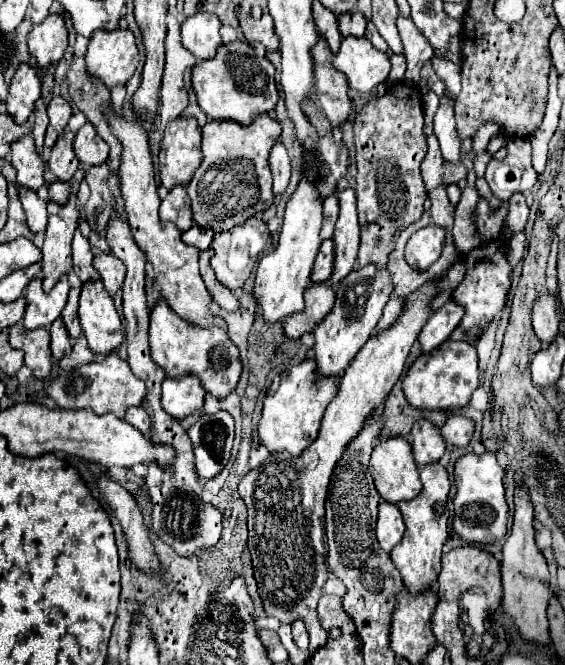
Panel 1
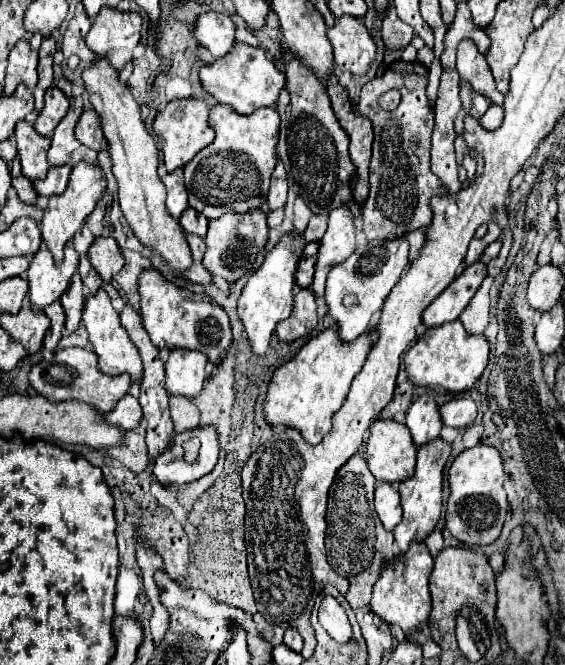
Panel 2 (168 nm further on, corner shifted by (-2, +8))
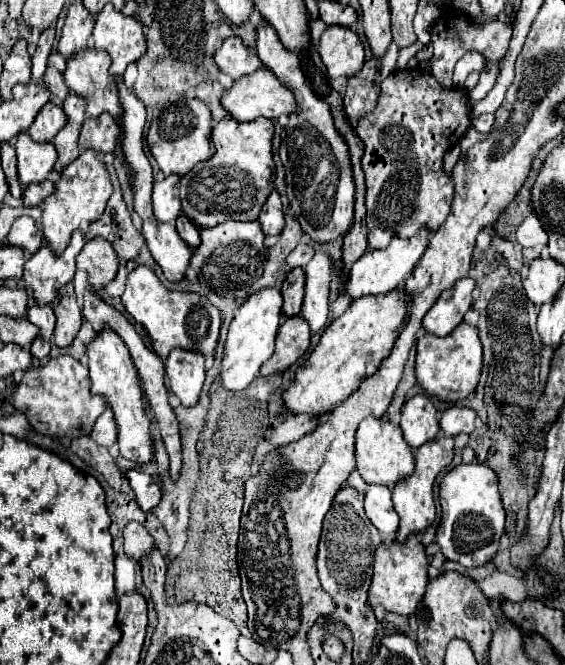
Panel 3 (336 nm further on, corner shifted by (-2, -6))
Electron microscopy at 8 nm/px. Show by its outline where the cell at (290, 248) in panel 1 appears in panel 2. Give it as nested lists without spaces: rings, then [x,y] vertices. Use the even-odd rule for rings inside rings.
[[[292,232],[292,234],[286,234],[278,246],[266,254],[266,260],[264,264],[260,266],[260,270],[256,270],[248,284],[244,286],[240,298],[238,298],[238,320],[242,322],[244,326],[244,332],[246,332],[246,338],[250,342],[250,348],[254,354],[264,354],[268,344],[270,344],[270,338],[274,334],[274,328],[278,322],[286,320],[292,312],[292,304],[294,304],[294,272],[298,268],[298,256],[300,254],[292,254],[290,248],[294,242],[300,242],[304,246],[304,240],[302,240],[302,234],[300,232]]]

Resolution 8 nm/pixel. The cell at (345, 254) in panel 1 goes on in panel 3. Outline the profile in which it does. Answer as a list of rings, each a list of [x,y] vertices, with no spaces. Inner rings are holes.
[[[318,250],[316,256],[304,268],[306,272],[306,296],[302,304],[302,318],[310,324],[316,334],[326,326],[328,320],[328,296],[330,296],[330,280],[334,274],[334,260],[328,252]]]

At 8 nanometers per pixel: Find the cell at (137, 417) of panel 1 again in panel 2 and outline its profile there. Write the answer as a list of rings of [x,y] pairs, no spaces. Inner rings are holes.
[[[130,394],[122,396],[122,398],[118,400],[118,404],[116,404],[110,412],[102,414],[102,420],[104,420],[106,424],[116,426],[116,428],[120,428],[120,430],[130,430],[130,428],[138,426],[138,424],[140,424],[140,418],[142,418],[140,402],[138,402],[134,396],[130,396]]]

